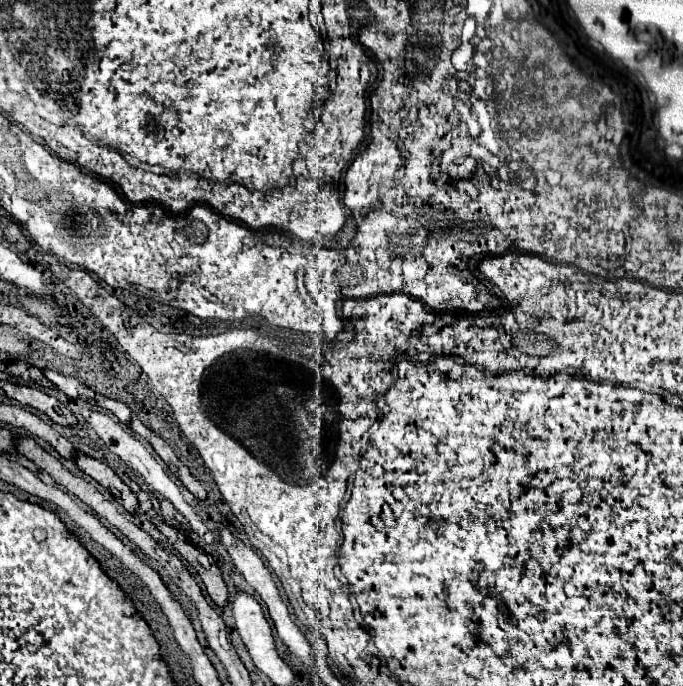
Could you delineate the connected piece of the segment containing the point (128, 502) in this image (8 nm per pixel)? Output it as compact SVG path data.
M75 452L75 464L81 468L81 472L85 472L87 476L91 476L93 480L97 480L101 486L105 486L115 498L117 502L123 504L123 508L127 512L137 514L137 498L135 494L129 490L129 486L103 462L83 454L83 452Z

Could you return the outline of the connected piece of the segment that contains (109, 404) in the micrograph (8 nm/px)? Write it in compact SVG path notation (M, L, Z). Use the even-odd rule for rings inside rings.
M97 394L97 396L95 396L95 404L97 404L99 408L111 410L111 412L113 412L113 414L119 418L119 422L129 424L131 410L129 410L129 406L127 406L127 404L119 402L119 400L113 400L113 398L107 398L107 396L101 396L101 394Z

